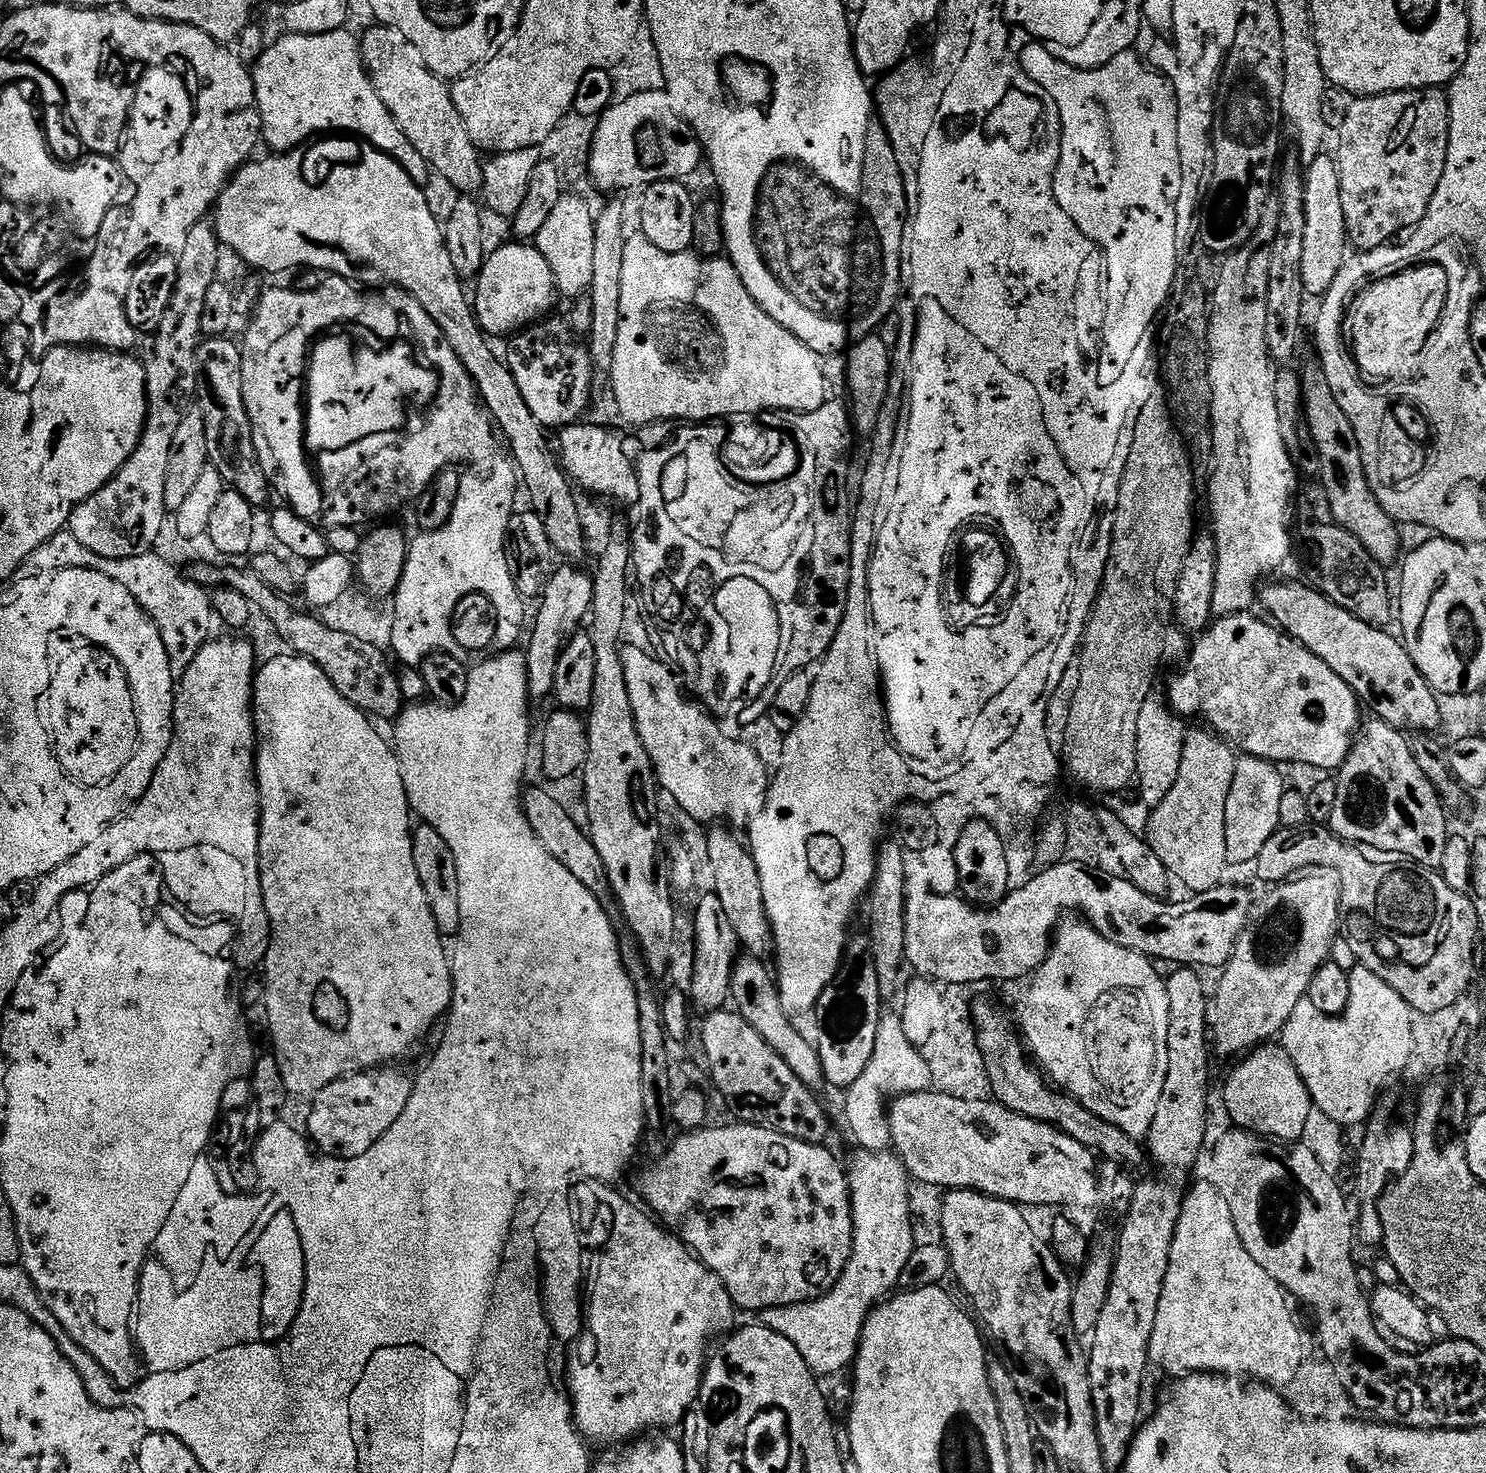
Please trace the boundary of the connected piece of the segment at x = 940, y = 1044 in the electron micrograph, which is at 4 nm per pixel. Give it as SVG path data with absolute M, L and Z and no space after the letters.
M947 985L942 989L944 998L944 1022L930 1037L925 1051L930 1066L933 1087L948 1097L962 1101L984 1101L993 1097L993 1084L986 1070L985 1058L977 1046L976 1027L972 1021L971 1006L974 1002L969 985Z

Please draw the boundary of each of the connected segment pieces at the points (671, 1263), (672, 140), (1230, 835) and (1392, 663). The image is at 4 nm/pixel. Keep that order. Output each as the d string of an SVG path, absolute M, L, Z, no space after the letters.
M595 1178L581 1180L572 1185L572 1212L576 1212L572 1220L576 1220L576 1224L588 1224L588 1244L596 1248L596 1268L592 1268L592 1332L588 1332L588 1340L584 1340L584 1361L586 1363L584 1368L580 1368L580 1376L576 1376L576 1392L570 1400L574 1405L576 1426L589 1441L601 1440L604 1444L610 1443L611 1440L628 1442L647 1433L644 1432L647 1428L672 1430L668 1428L674 1427L675 1424L677 1427L683 1421L687 1412L700 1400L700 1383L704 1380L704 1369L710 1355L708 1339L711 1336L720 1338L731 1333L735 1329L732 1327L736 1324L738 1309L732 1302L732 1295L728 1293L727 1286L702 1263L699 1256L695 1255L679 1236L657 1223L643 1207L635 1208L622 1193L615 1192L617 1190L615 1187L601 1184Z
M667 91L634 94L613 103L599 117L596 137L586 157L588 172L600 188L640 188L660 180L683 181L706 160L706 148Z
M1245 755L1236 763L1235 780L1227 799L1227 856L1229 863L1249 865L1281 827L1280 806L1286 783L1273 762Z
M1300 582L1267 584L1265 583L1259 591L1258 598L1261 605L1264 604L1265 608L1276 618L1275 623L1292 639L1297 640L1303 648L1310 650L1318 658L1322 658L1322 662L1326 662L1326 666L1330 666L1330 670L1334 670L1338 678L1342 678L1353 688L1361 701L1369 700L1373 710L1376 711L1373 713L1379 719L1391 724L1393 728L1401 730L1413 728L1413 733L1416 734L1432 734L1437 731L1436 727L1437 729L1441 727L1437 693L1429 684L1428 679L1420 673L1418 666L1414 666L1407 647L1397 637L1396 641L1391 636L1391 631L1362 622L1362 618L1350 614L1350 610L1338 606L1330 597L1315 587L1307 588Z

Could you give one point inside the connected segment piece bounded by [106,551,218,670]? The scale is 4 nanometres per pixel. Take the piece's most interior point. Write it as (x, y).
(184, 611)

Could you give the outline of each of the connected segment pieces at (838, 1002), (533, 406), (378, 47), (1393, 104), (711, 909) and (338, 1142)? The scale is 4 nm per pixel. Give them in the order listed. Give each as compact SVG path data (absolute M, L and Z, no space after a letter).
M853 935L846 945L843 964L835 980L826 986L820 995L819 1007L828 1008L824 1012L824 1024L828 1027L828 1036L818 1040L820 1061L824 1070L824 1079L836 1088L847 1090L858 1078L861 1078L874 1057L875 1039L882 1010L882 997L876 959L872 956L869 937Z
M540 322L519 333L511 341L512 360L510 367L516 375L518 390L530 406L530 414L548 430L560 430L581 419L592 400L592 368L594 361L591 351L579 344L579 339L567 327Z
M375 26L376 28L372 28L368 33L363 34L362 36L362 47L363 47L363 56L364 56L364 64L368 69L369 75L372 77L372 82L376 87L377 94L381 96L382 102L389 108L389 110L396 117L397 123L400 124L401 130L404 132L406 138L413 144L414 147L417 148L418 154L422 156L422 158L428 160L429 164L435 171L440 171L442 175L445 176L446 179L449 180L450 183L453 184L454 187L457 188L460 194L476 194L483 189L484 186L484 171L485 171L485 161L480 161L480 156L482 157L481 149L477 148L475 142L470 138L470 130L466 123L461 121L461 115L457 107L453 105L453 99L449 92L449 85L445 83L441 77L436 76L428 69L428 63L422 58L422 54L418 50L418 46L414 46L414 42L410 42L410 38L406 38L406 34L402 34L397 30L397 28L385 28L383 26Z
M1417 90L1414 92L1387 92L1386 94L1382 94L1381 96L1366 96L1360 99L1357 99L1356 104L1353 106L1353 109L1350 110L1348 114L1348 118L1346 121L1346 131L1348 130L1349 134L1352 135L1352 145L1348 148L1348 165L1341 167L1338 172L1338 179L1340 181L1340 190L1343 193L1343 202L1344 202L1344 218L1347 224L1347 236L1350 241L1351 247L1353 249L1361 248L1364 251L1364 254L1372 253L1376 248L1380 248L1384 245L1387 245L1389 242L1392 242L1396 235L1399 232L1408 232L1412 230L1417 223L1419 223L1428 213L1428 207L1431 206L1431 200L1435 198L1436 191L1438 190L1438 186L1443 184L1446 179L1446 173L1449 171L1450 168L1450 137L1453 135L1454 132L1454 112L1453 109L1450 107L1450 100L1443 96L1443 91L1440 90Z
M714 895L702 898L695 905L696 916L696 973L692 976L692 988L690 996L703 1010L720 1010L729 1003L732 990L732 974L736 967L738 953L741 951L740 939L734 930L734 922L730 920L730 914L726 912L726 906L722 906L720 897Z
M381 1066L366 1072L354 1072L326 1086L311 1101L307 1135L325 1157L339 1156L342 1160L358 1158L402 1118L406 1102L412 1097L414 1080L400 1066Z

